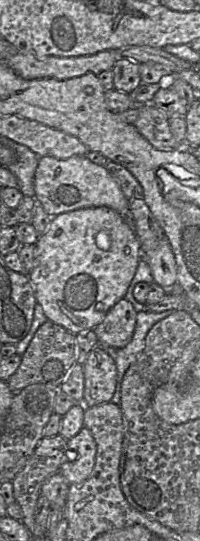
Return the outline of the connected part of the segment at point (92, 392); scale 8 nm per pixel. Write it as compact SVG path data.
M99 345L94 347L82 364L86 407L110 402L117 385L117 368L114 359Z

